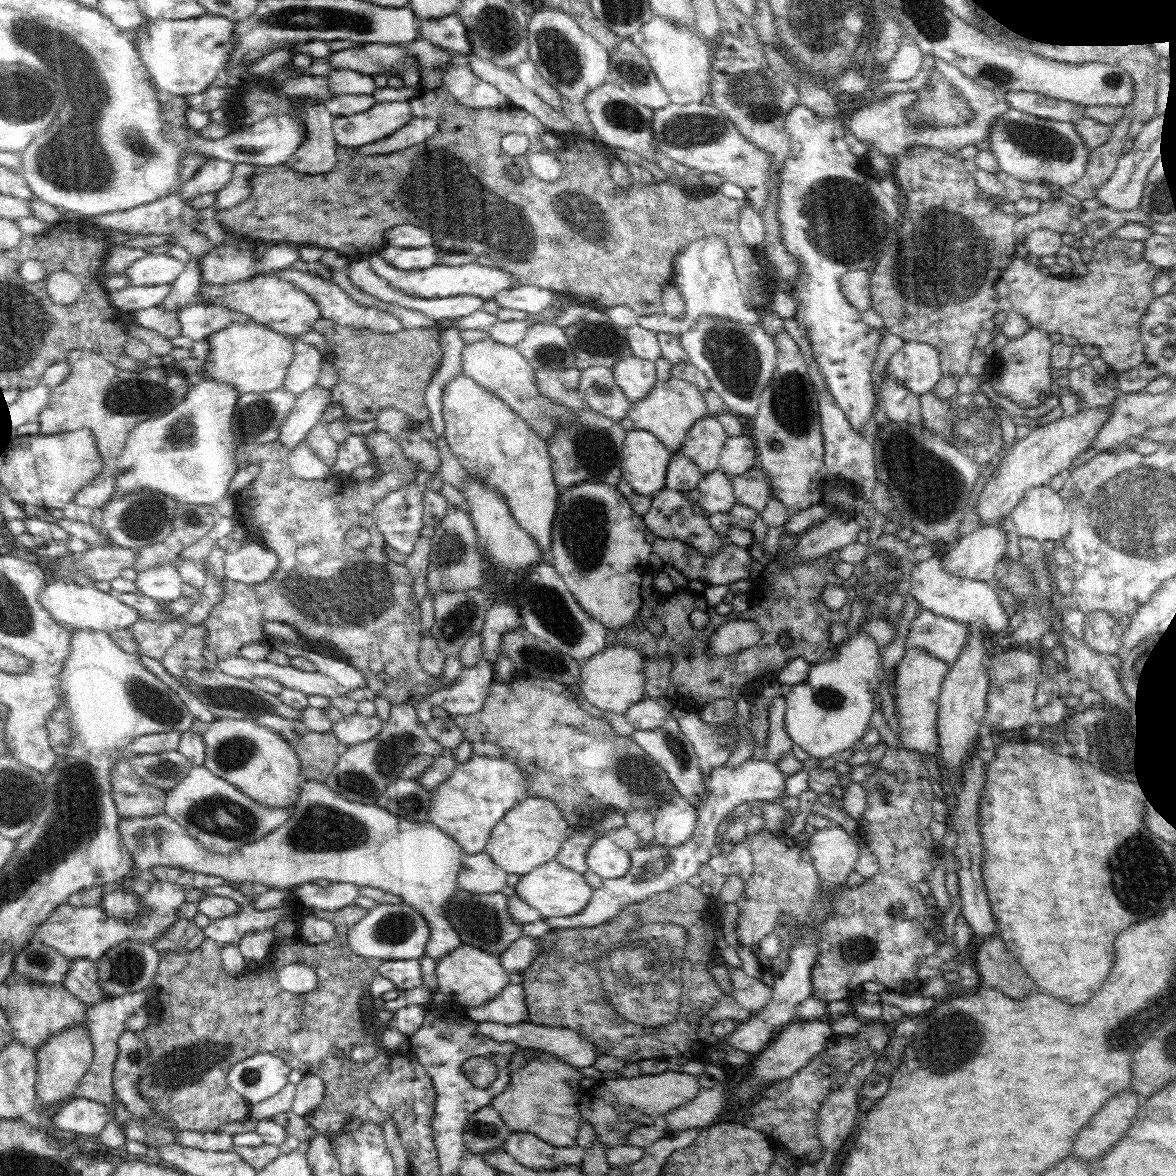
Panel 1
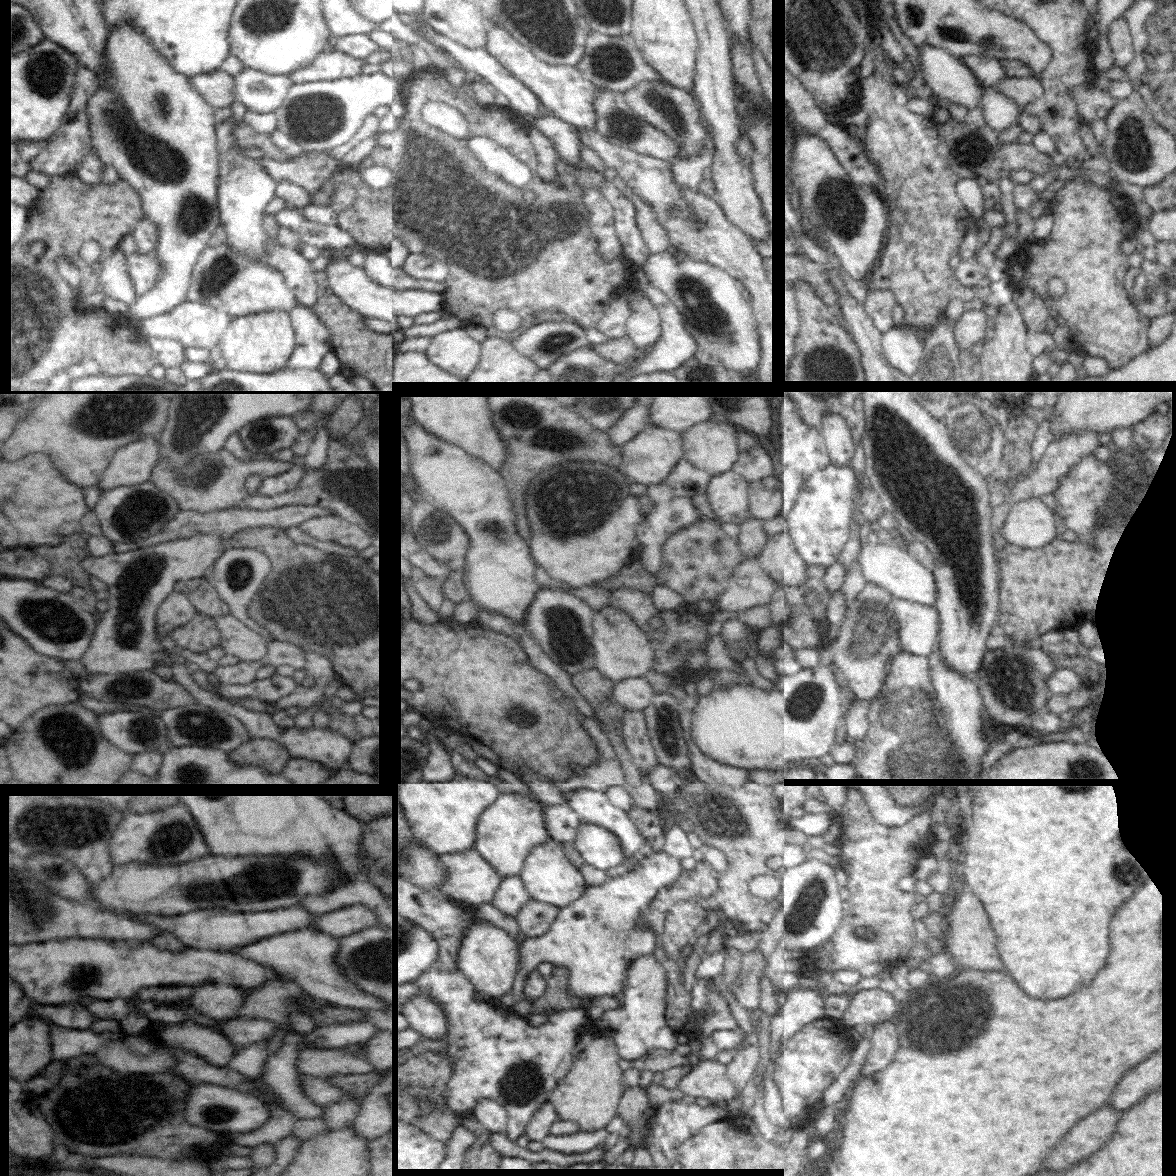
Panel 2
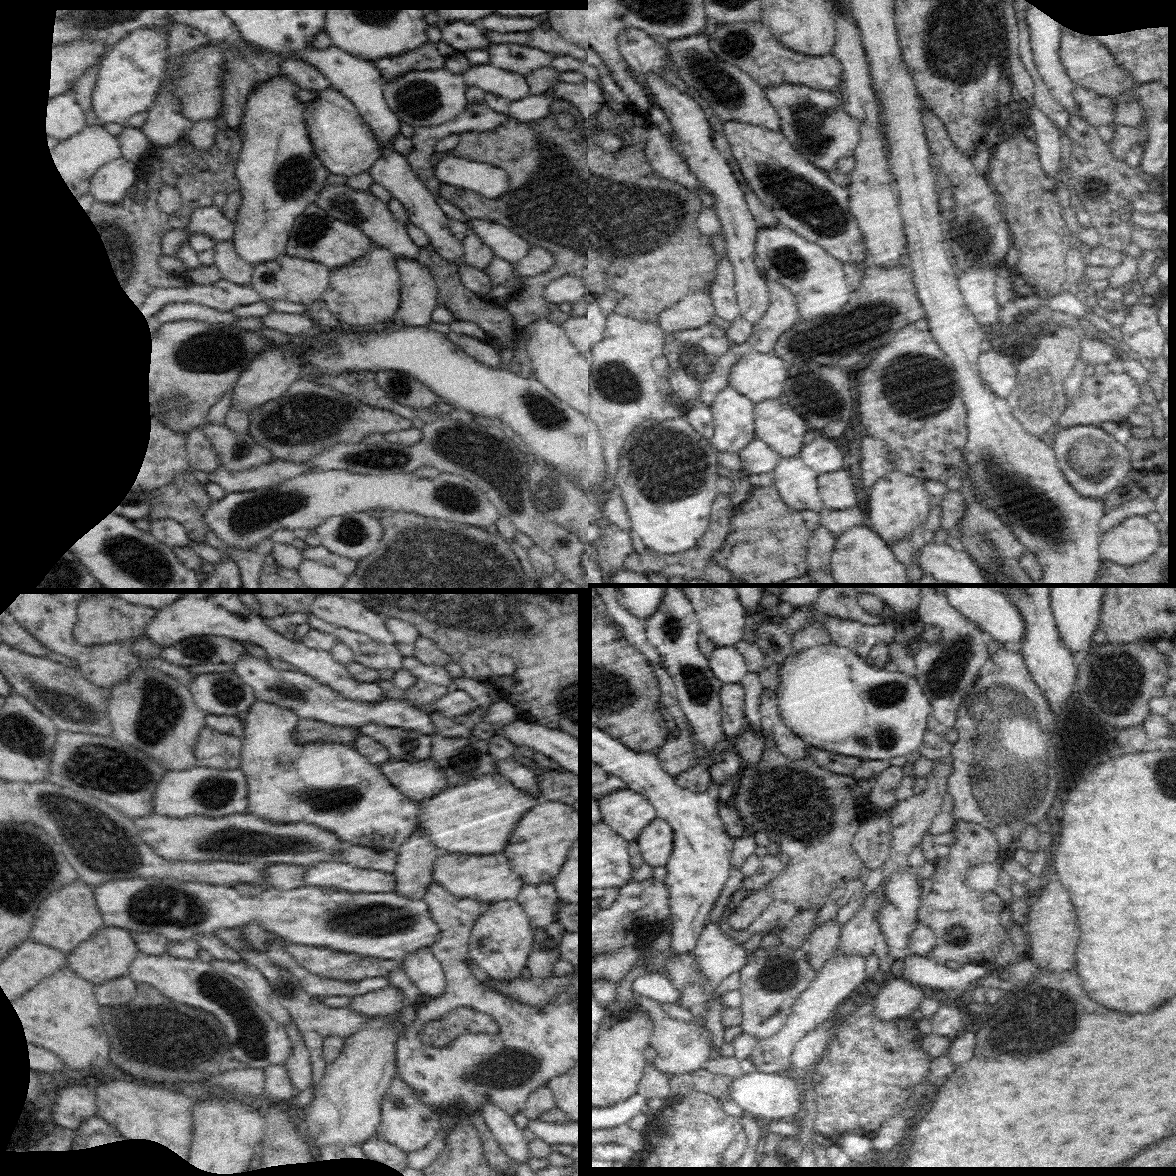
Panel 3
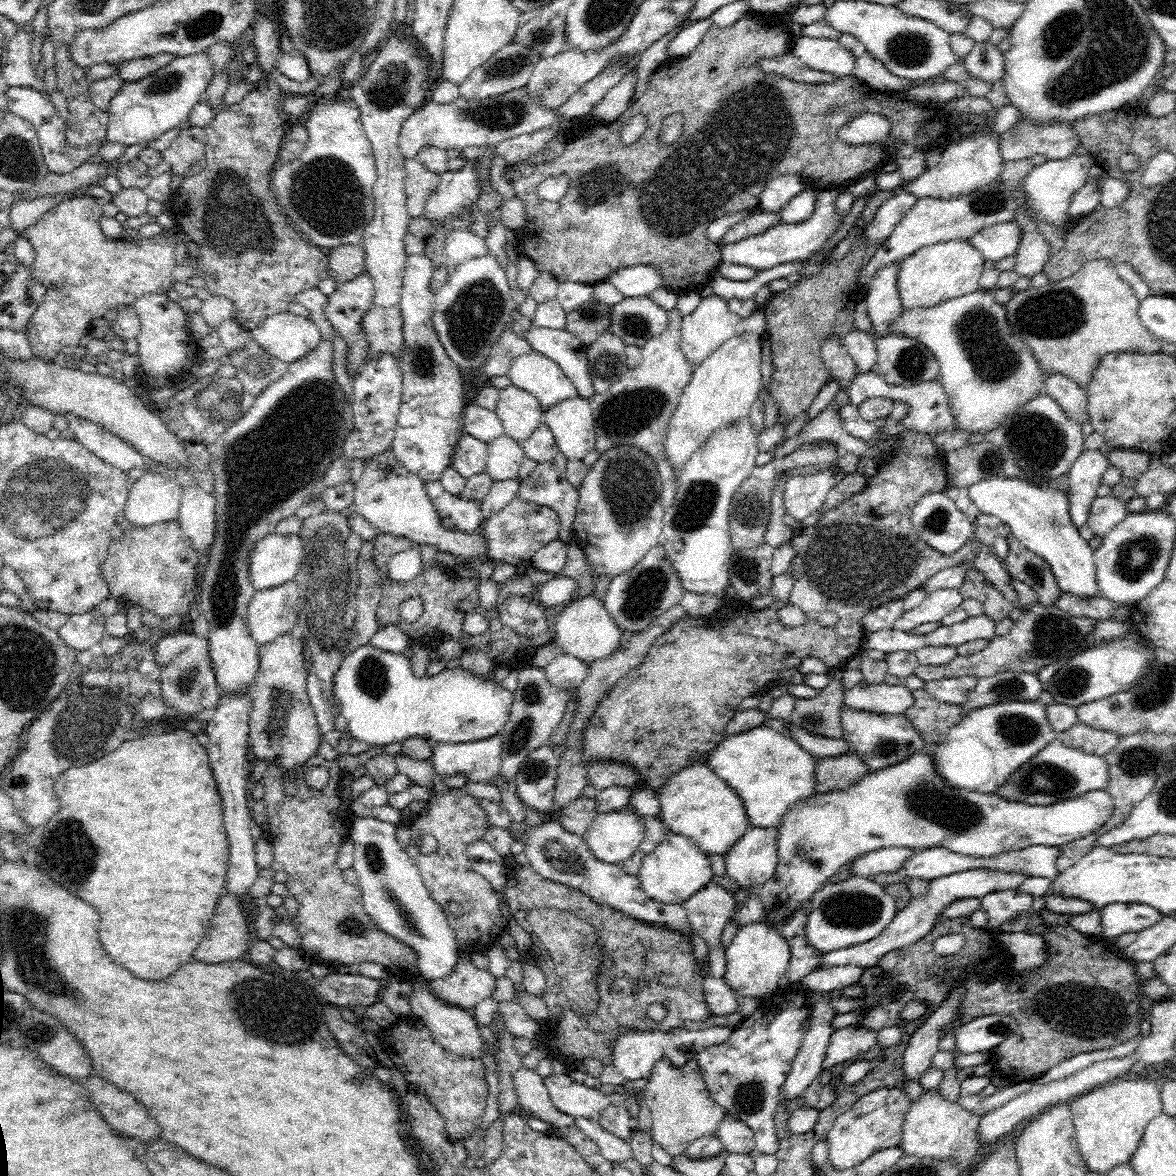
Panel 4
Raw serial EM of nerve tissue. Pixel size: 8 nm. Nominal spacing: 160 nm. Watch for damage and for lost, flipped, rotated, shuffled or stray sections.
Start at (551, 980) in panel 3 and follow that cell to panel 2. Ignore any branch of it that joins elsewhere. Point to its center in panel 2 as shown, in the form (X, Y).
(557, 997)

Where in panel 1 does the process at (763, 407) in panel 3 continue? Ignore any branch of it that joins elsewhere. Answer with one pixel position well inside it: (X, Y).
(704, 441)

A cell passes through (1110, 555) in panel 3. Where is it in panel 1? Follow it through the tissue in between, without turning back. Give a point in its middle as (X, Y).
(1042, 513)

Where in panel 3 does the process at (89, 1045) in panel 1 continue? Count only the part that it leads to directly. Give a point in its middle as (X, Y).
(108, 955)

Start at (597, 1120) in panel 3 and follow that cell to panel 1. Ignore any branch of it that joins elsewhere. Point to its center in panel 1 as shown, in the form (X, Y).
(476, 1174)

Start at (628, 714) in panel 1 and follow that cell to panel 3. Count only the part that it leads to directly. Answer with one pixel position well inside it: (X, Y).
(726, 663)

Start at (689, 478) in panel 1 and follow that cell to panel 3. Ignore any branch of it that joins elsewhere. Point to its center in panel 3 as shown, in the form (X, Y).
(757, 458)

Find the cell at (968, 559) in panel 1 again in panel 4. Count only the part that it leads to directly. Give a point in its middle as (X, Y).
(195, 516)

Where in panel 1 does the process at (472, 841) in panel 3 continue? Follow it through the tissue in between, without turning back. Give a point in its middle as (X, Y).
(468, 807)

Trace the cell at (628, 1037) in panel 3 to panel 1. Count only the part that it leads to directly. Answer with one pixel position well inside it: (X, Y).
(541, 1103)

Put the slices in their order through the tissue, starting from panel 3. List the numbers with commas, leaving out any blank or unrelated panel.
3, 2, 4, 1

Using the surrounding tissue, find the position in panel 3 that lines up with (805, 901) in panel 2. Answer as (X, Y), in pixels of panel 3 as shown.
(893, 898)

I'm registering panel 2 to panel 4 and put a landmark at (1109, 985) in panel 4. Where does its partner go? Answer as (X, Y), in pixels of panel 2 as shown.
(96, 1083)

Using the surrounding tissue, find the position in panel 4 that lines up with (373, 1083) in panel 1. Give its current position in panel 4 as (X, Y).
(847, 1077)

